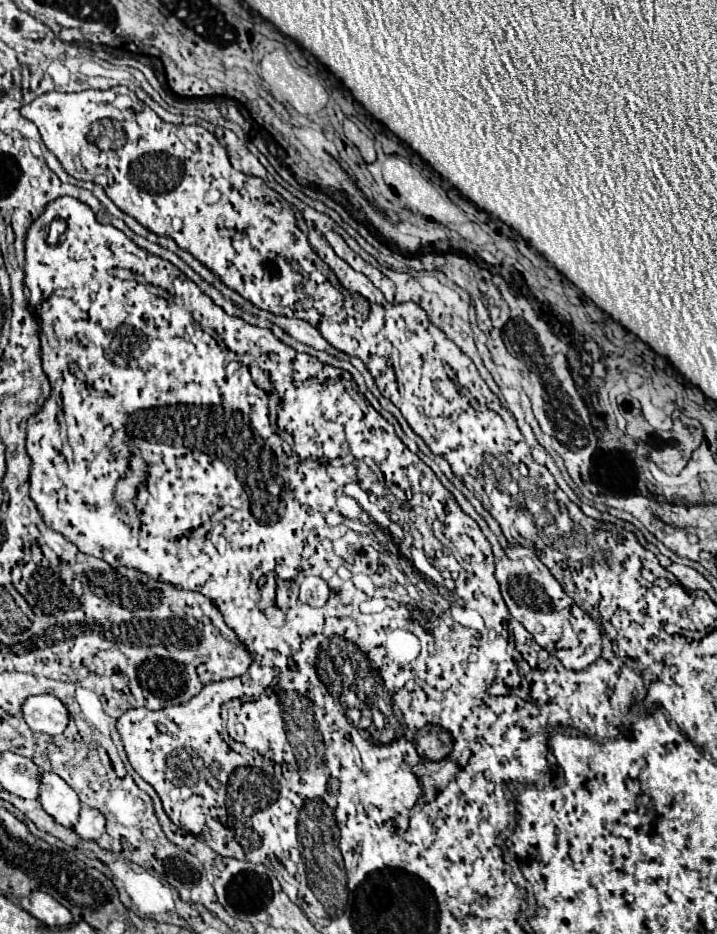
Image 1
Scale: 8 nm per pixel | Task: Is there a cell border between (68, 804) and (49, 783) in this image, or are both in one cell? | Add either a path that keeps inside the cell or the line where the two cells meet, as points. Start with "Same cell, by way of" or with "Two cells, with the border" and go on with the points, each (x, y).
Same cell, by way of (62, 790)

